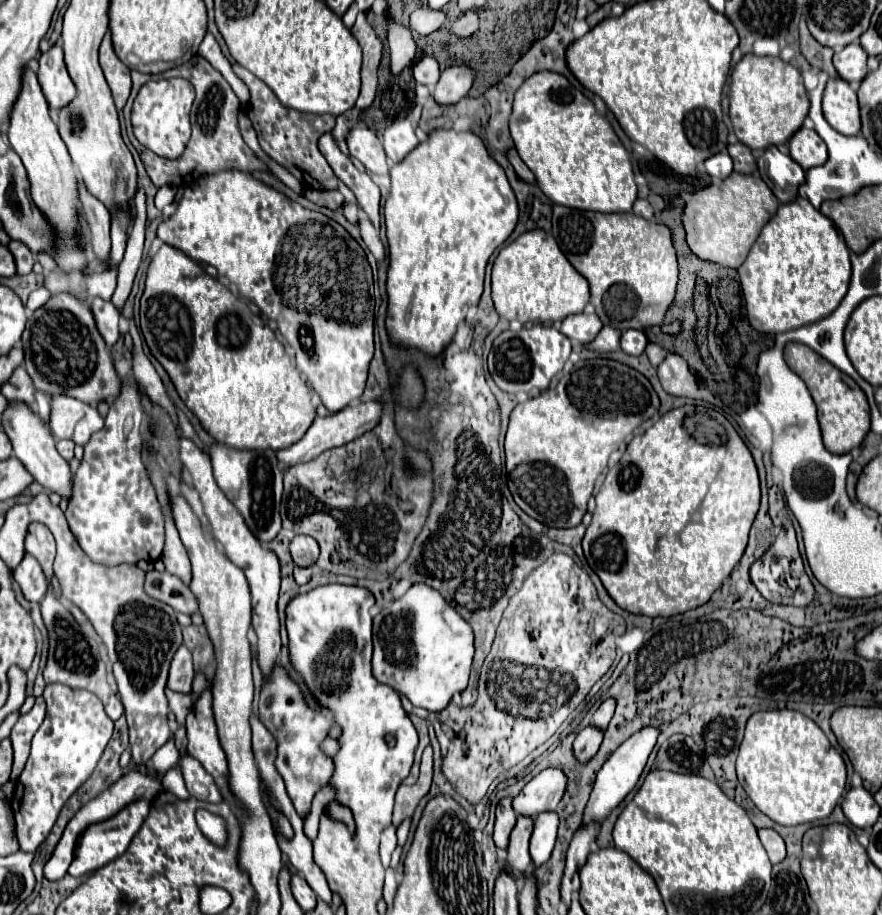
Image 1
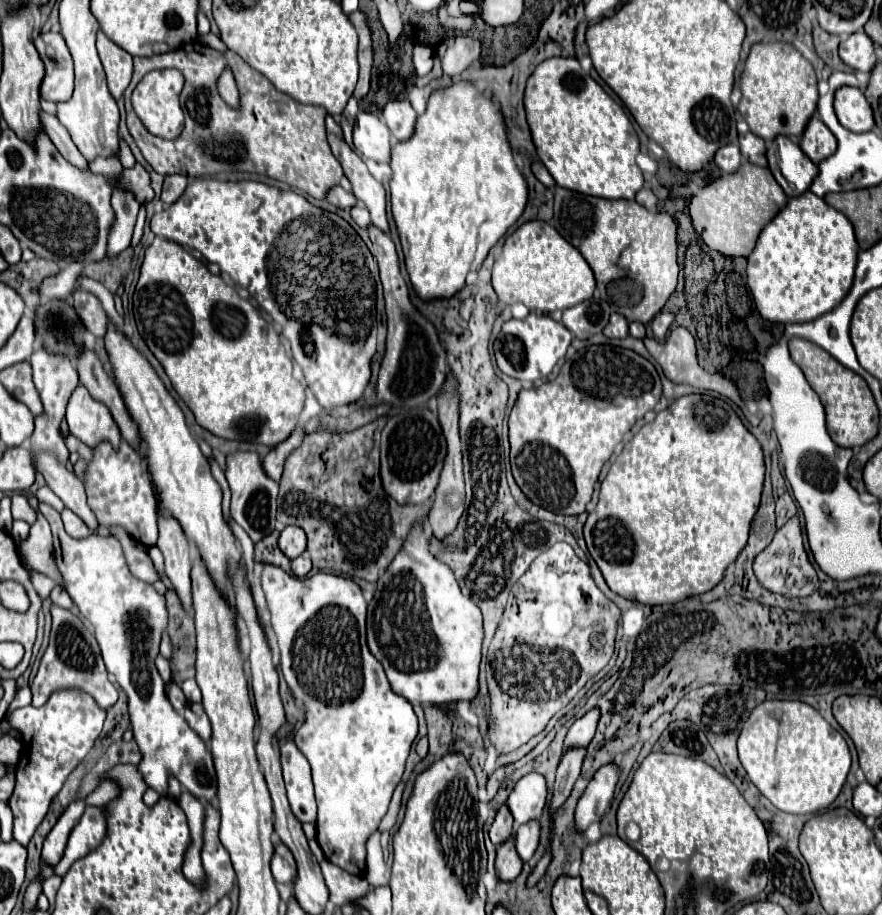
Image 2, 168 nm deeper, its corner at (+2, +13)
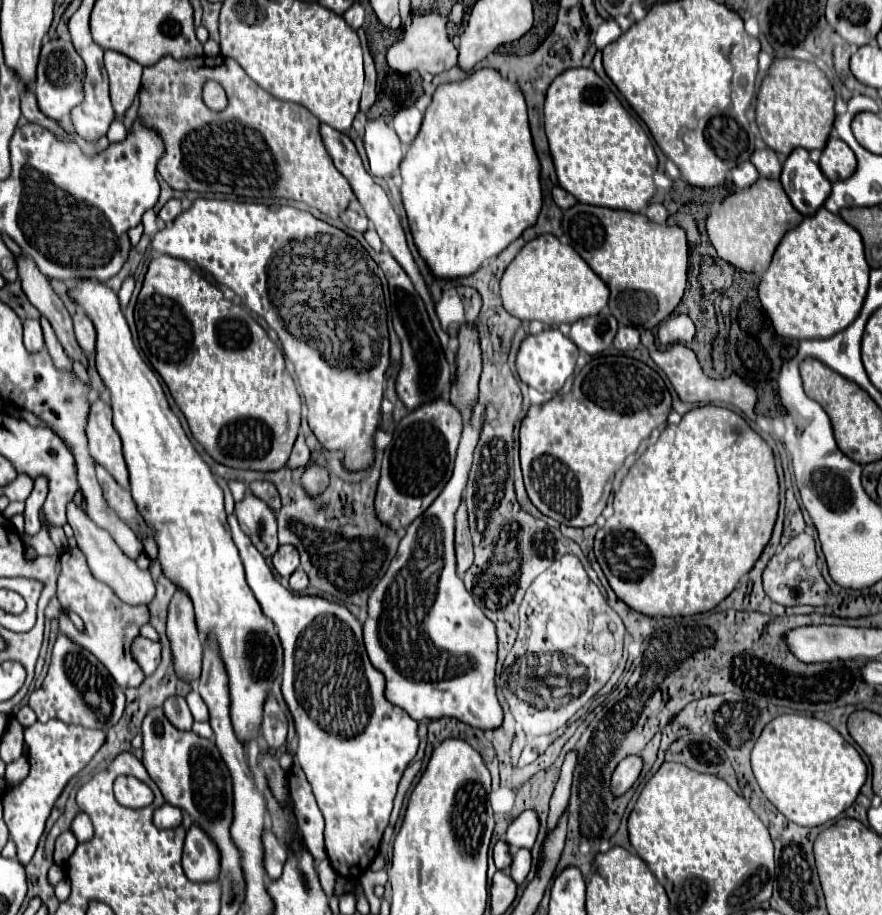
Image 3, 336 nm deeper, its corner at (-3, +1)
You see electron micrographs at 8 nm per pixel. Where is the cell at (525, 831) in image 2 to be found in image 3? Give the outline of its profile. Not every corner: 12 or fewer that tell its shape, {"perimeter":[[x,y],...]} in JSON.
{"perimeter":[[518,849],[510,865],[510,877],[522,885],[532,863],[528,849]]}

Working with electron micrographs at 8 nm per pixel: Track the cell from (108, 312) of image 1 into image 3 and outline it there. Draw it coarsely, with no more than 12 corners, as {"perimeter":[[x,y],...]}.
{"perimeter":[[82,311],[72,315],[84,353],[94,353],[94,325]]}

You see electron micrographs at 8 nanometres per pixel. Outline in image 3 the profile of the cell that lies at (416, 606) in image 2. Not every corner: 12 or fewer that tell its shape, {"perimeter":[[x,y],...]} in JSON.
{"perimeter":[[482,433],[406,529],[364,645],[412,719],[500,729],[496,625],[456,573]]}

